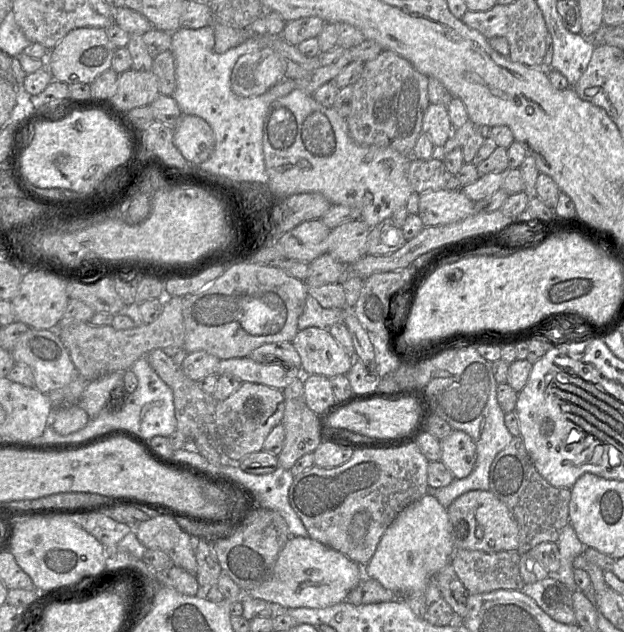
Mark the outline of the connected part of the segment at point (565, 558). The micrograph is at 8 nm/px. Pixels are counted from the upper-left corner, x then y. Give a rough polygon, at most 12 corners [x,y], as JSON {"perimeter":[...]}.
{"perimeter":[[570,523],[562,529],[556,544],[560,566],[555,575],[573,592],[573,560],[584,546]]}

